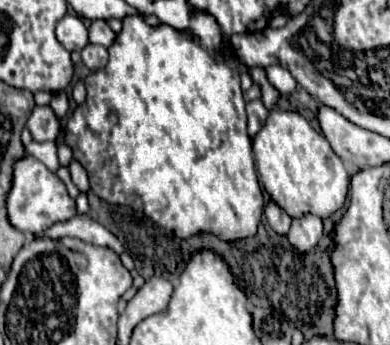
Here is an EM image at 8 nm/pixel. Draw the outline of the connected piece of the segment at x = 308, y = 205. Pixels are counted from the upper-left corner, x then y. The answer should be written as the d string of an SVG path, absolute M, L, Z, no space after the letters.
M269 110L263 128L253 136L253 156L263 188L293 218L305 212L329 218L347 200L349 174L341 158L333 152L325 136L295 110Z

